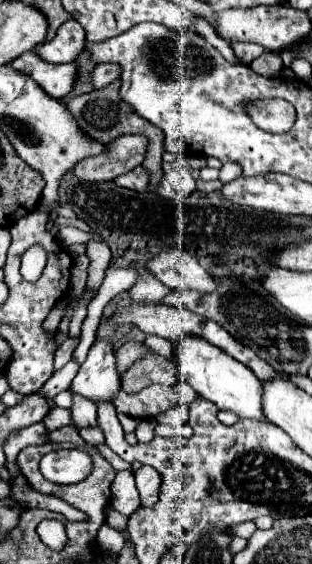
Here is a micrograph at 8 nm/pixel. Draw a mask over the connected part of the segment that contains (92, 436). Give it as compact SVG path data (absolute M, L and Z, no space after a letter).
M83 427L83 429L79 429L79 435L81 435L89 445L97 445L97 443L103 443L103 441L105 441L105 437L103 437L103 433L101 433L99 427Z

